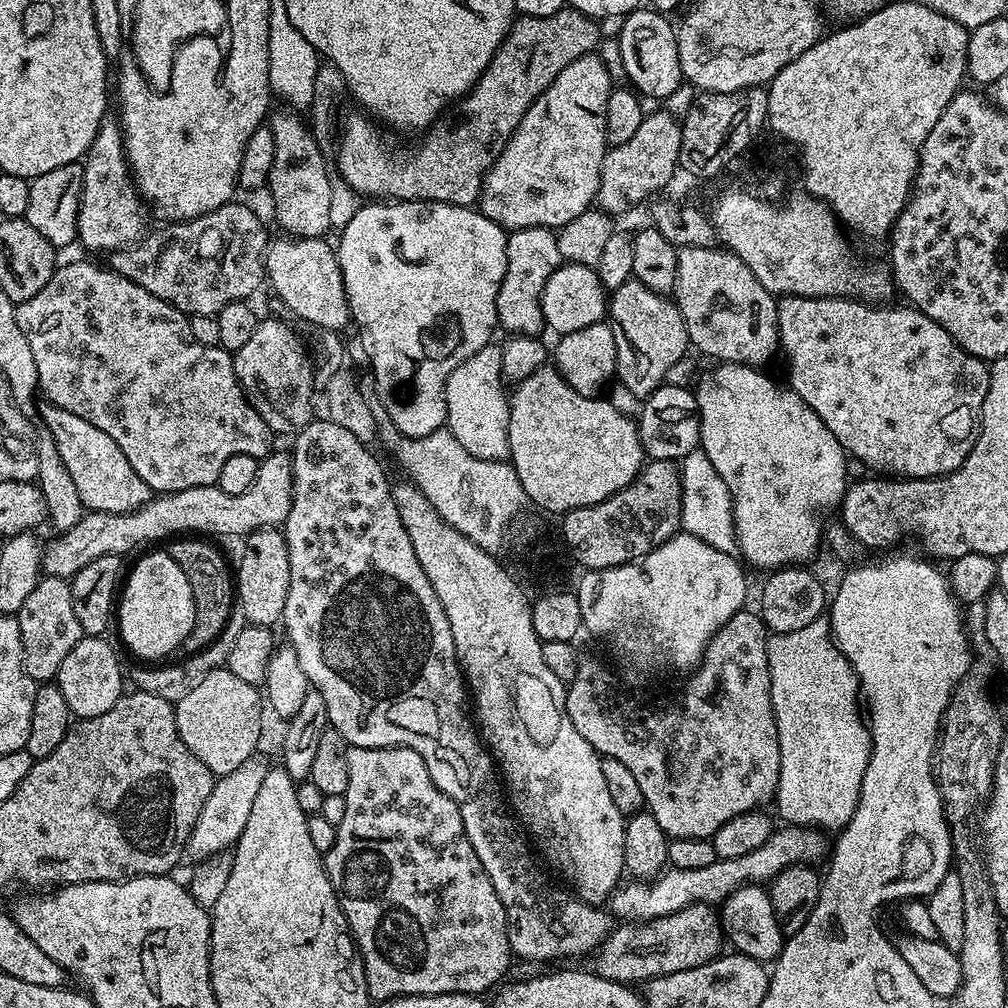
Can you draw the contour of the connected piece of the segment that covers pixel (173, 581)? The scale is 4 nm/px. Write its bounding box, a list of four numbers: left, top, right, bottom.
[118,550,194,662]

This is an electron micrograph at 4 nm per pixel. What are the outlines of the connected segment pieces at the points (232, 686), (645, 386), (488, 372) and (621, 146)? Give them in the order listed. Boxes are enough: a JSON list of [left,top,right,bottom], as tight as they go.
[[175,666,262,777],[607,278,689,398],[444,342,510,460],[596,112,682,214]]

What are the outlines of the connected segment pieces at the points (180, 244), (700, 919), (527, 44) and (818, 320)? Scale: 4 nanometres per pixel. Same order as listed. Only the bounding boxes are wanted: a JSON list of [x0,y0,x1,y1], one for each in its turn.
[[110,202,270,317],[591,904,726,986],[335,6,602,206],[778,296,990,480]]

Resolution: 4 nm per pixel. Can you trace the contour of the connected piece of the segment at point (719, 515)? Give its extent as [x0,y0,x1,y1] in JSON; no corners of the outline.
[679,450,736,556]

